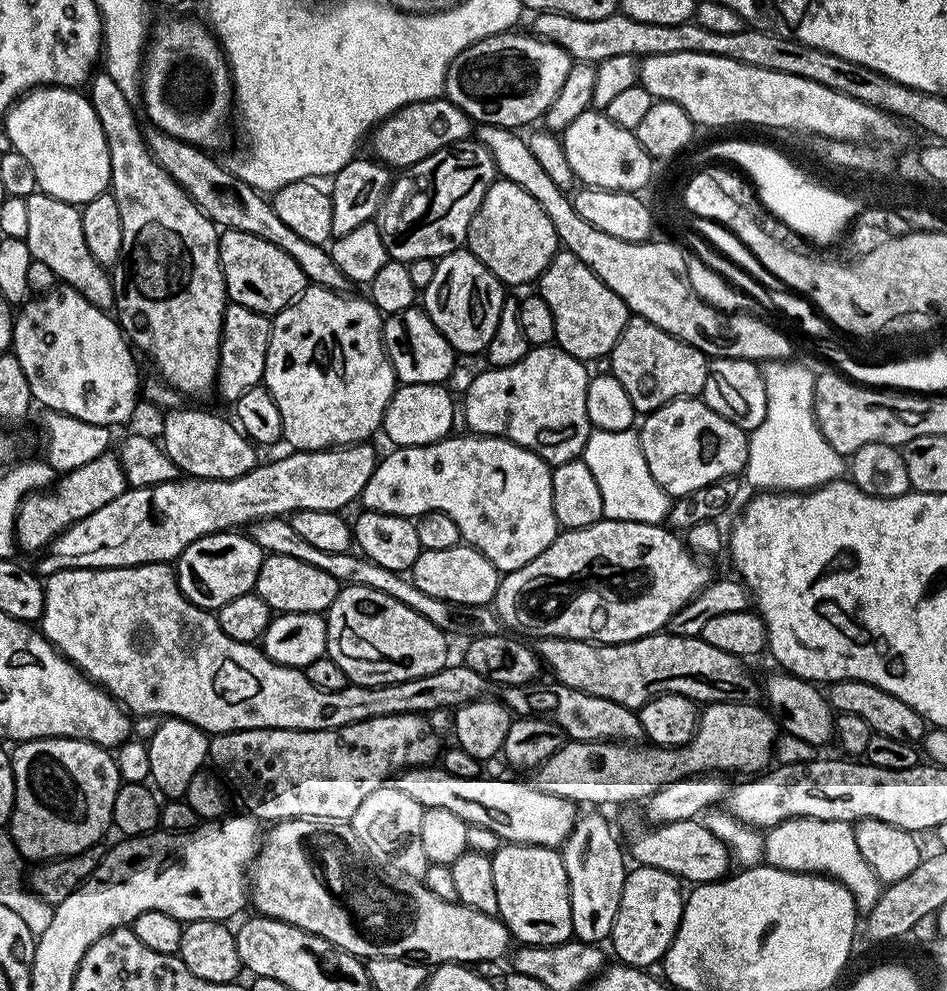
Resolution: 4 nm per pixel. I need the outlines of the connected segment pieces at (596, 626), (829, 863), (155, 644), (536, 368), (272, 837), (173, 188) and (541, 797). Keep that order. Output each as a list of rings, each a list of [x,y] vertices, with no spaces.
[[[607,518],[594,522],[585,528],[570,528],[561,531],[557,535],[556,541],[550,546],[546,546],[546,550],[542,550],[542,554],[538,554],[538,558],[526,562],[526,566],[522,566],[518,570],[501,575],[494,601],[495,614],[500,619],[501,625],[509,633],[520,638],[531,638],[533,641],[545,640],[546,638],[570,638],[571,640],[591,640],[597,644],[621,644],[622,642],[637,640],[643,636],[654,636],[657,632],[667,629],[671,617],[676,612],[681,611],[714,580],[711,570],[704,565],[707,563],[703,559],[697,558],[687,543],[681,537],[679,540],[675,535],[679,536],[671,527],[664,524],[647,524],[646,522],[609,520]]]
[[[805,816],[783,820],[778,826],[767,829],[763,863],[787,872],[811,872],[818,876],[829,876],[850,890],[860,910],[872,908],[882,891],[880,880],[874,870],[870,870],[866,858],[862,858],[862,850],[858,850],[852,824],[847,820],[815,820]]]
[[[139,564],[133,568],[87,568],[86,570],[55,572],[54,575],[47,577],[44,586],[44,615],[42,620],[43,623],[53,624],[56,628],[80,628],[80,636],[53,635],[51,637],[52,647],[61,652],[75,668],[80,669],[93,684],[111,694],[133,717],[156,716],[155,718],[185,720],[209,734],[254,730],[255,728],[297,728],[307,732],[310,730],[334,730],[347,724],[362,722],[370,718],[382,718],[390,714],[406,714],[407,712],[433,714],[432,712],[440,712],[443,708],[455,710],[461,708],[463,704],[479,700],[487,693],[484,691],[489,691],[490,688],[488,681],[484,679],[482,674],[474,674],[474,670],[470,670],[462,662],[456,662],[456,665],[453,663],[434,674],[426,674],[422,678],[414,678],[406,682],[394,682],[382,686],[349,683],[348,687],[342,690],[318,690],[318,686],[313,686],[310,683],[310,678],[306,678],[303,670],[274,663],[264,652],[263,647],[257,646],[255,643],[243,644],[234,638],[230,638],[230,634],[226,634],[226,630],[222,630],[222,626],[216,621],[215,615],[209,609],[200,608],[184,597],[180,584],[176,580],[175,571],[168,564]]]
[[[537,344],[529,347],[526,358],[522,358],[522,362],[514,362],[514,366],[502,366],[501,368],[485,367],[484,372],[478,374],[478,378],[474,378],[474,383],[471,384],[470,390],[466,390],[462,394],[462,407],[465,410],[467,431],[478,436],[497,436],[503,440],[514,442],[518,446],[522,446],[526,450],[538,454],[538,458],[542,458],[549,466],[565,464],[577,459],[583,453],[588,441],[588,435],[594,430],[586,414],[586,390],[588,389],[588,381],[590,379],[588,368],[589,365],[585,361],[566,354],[566,350],[562,350],[559,346],[553,346],[552,344]]]
[[[281,820],[279,822],[273,823],[271,825],[272,828],[269,830],[267,829],[266,832],[266,839],[263,841],[262,847],[260,849],[259,856],[256,857],[255,864],[252,865],[250,869],[250,904],[259,915],[262,916],[269,916],[271,920],[281,920],[282,922],[286,922],[290,926],[298,926],[304,932],[309,932],[310,934],[314,934],[318,938],[326,938],[326,942],[330,942],[334,946],[338,946],[342,950],[346,950],[350,954],[354,954],[355,956],[359,956],[361,958],[371,958],[373,956],[406,956],[411,957],[413,954],[420,954],[416,952],[424,952],[423,959],[427,961],[429,965],[432,966],[439,966],[441,964],[466,964],[469,966],[480,966],[480,963],[483,960],[496,960],[499,956],[507,957],[510,952],[510,947],[508,948],[508,944],[510,945],[510,937],[508,935],[508,927],[505,926],[504,921],[497,918],[496,916],[487,916],[486,914],[482,914],[478,910],[474,910],[473,908],[467,908],[465,904],[461,904],[459,902],[451,904],[450,902],[442,902],[442,898],[437,898],[435,894],[430,894],[430,890],[428,887],[425,886],[423,880],[415,880],[414,878],[410,878],[409,876],[398,876],[393,875],[389,878],[385,873],[382,871],[379,864],[375,864],[372,859],[368,856],[368,852],[362,846],[362,842],[358,842],[358,834],[354,834],[354,830],[352,829],[351,823],[345,822],[343,820]]]
[[[107,70],[93,75],[86,85],[86,95],[94,106],[94,114],[98,114],[98,122],[102,122],[102,134],[106,134],[106,146],[110,150],[110,191],[122,214],[122,254],[120,263],[111,273],[115,315],[127,339],[156,363],[169,389],[180,394],[185,392],[188,396],[204,396],[218,384],[220,336],[224,333],[224,310],[228,300],[220,265],[217,225],[198,210],[186,190],[182,190],[153,158],[144,140],[145,129],[136,121],[133,101],[122,94],[118,82],[110,78]]]
[[[442,766],[406,768],[395,777],[394,786],[398,790],[402,790],[402,794],[414,798],[414,802],[418,802],[424,809],[450,810],[450,814],[458,814],[458,818],[462,818],[462,822],[482,826],[484,829],[492,831],[493,834],[498,834],[498,838],[503,843],[563,849],[578,819],[578,805],[575,800],[546,794],[531,783],[523,784],[520,780],[487,780],[486,776],[481,774],[474,778],[458,778]]]

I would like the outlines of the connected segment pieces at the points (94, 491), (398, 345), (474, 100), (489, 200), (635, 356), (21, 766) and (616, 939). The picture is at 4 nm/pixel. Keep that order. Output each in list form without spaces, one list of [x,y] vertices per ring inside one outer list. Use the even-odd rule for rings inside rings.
[[[111,451],[94,458],[94,462],[86,462],[86,466],[78,466],[78,470],[63,473],[47,490],[25,495],[16,514],[17,545],[33,554],[39,553],[74,522],[86,518],[86,514],[94,514],[94,510],[101,509],[109,502],[114,502],[114,498],[118,498],[118,494],[128,488],[119,455]]]
[[[420,306],[407,308],[385,319],[384,350],[400,384],[444,384],[454,370],[458,355]]]
[[[520,30],[499,32],[497,36],[488,36],[485,40],[479,40],[471,44],[462,54],[454,58],[454,62],[448,67],[448,73],[444,79],[444,96],[453,104],[461,108],[469,120],[477,125],[493,124],[513,130],[523,129],[523,124],[532,124],[541,119],[548,111],[549,106],[558,98],[558,92],[562,90],[562,84],[566,82],[566,74],[570,74],[573,61],[554,42],[541,40],[535,34],[523,36]]]
[[[503,178],[486,190],[486,198],[470,222],[466,241],[467,251],[473,252],[505,286],[539,281],[560,247],[554,222],[546,218],[546,210],[522,186]]]
[[[633,315],[622,330],[618,342],[612,347],[611,360],[611,375],[622,382],[626,394],[630,394],[630,402],[640,414],[658,410],[671,400],[699,397],[706,386],[709,357],[638,315]]]
[[[50,736],[47,740],[17,743],[10,755],[14,774],[14,806],[6,828],[25,861],[43,862],[57,860],[59,856],[73,856],[105,839],[104,831],[112,828],[114,798],[122,783],[116,757],[109,749],[99,748],[88,740]]]
[[[643,866],[633,869],[624,878],[622,902],[612,927],[610,945],[621,965],[648,970],[653,967],[651,964],[659,965],[668,953],[684,913],[686,892],[680,889],[683,888],[682,881],[666,870]]]

